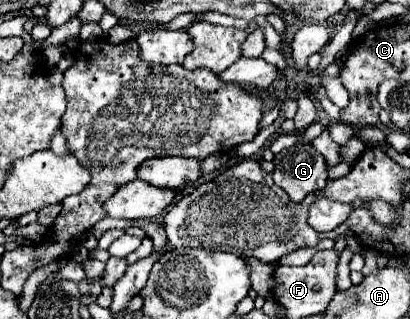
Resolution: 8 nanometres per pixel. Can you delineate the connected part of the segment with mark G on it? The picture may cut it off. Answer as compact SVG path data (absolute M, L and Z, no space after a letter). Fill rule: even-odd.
M308 143L274 155L272 163L276 163L272 171L274 183L288 193L292 203L300 203L308 193L326 187L326 161Z

